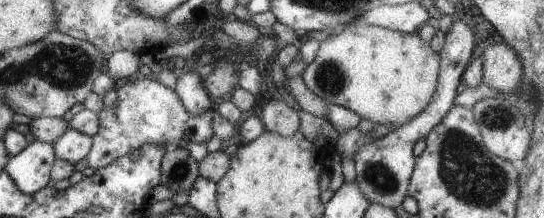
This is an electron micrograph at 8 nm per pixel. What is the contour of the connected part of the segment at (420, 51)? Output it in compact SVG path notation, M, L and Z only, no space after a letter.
M349 24L341 33L320 43L315 60L302 73L307 88L329 105L339 105L374 123L394 123L398 128L411 122L431 100L438 87L440 53L418 33L404 33L377 25Z

